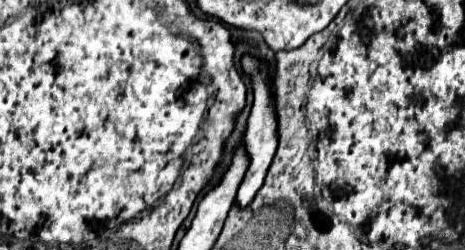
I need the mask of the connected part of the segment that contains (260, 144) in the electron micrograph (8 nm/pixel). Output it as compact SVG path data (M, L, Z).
M249 55L243 57L243 71L247 75L251 75L251 79L253 79L255 103L253 103L251 117L249 117L249 123L247 123L247 133L245 133L245 153L247 153L249 165L247 165L245 177L239 185L235 201L233 201L239 209L245 209L253 201L255 193L263 185L263 179L267 175L267 169L269 169L273 155L275 155L275 149L277 149L277 113L275 113L275 103L273 103L273 97L271 97L271 79L269 79L267 69L259 69L259 67L261 67L261 63L255 57L249 57Z

